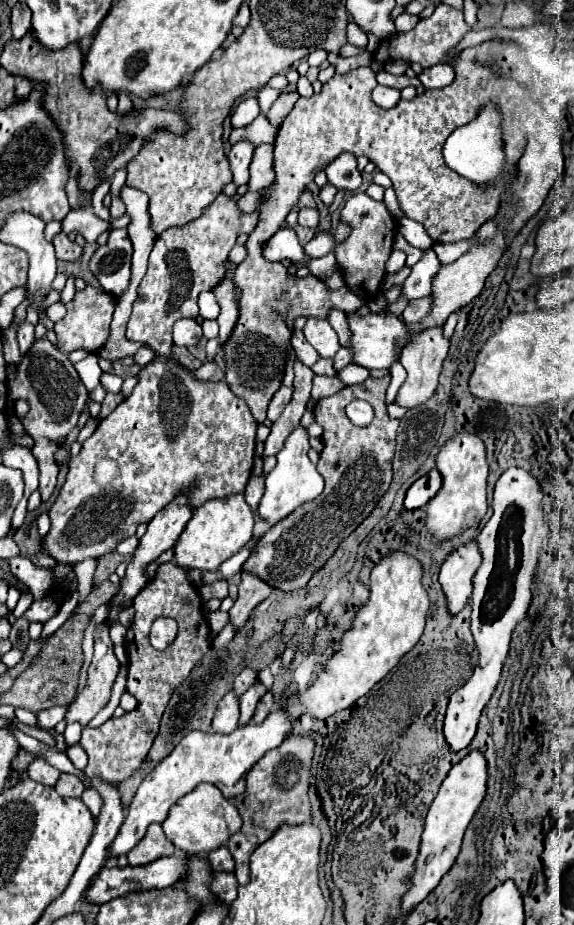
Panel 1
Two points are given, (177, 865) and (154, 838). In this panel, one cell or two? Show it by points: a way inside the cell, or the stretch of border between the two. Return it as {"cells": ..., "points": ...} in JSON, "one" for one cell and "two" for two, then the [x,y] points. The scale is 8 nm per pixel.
{"cells":"two","points":[[129,865],[144,866],[145,864],[150,864],[152,861],[158,860],[159,858],[161,858],[161,856],[172,856],[178,853]]}

